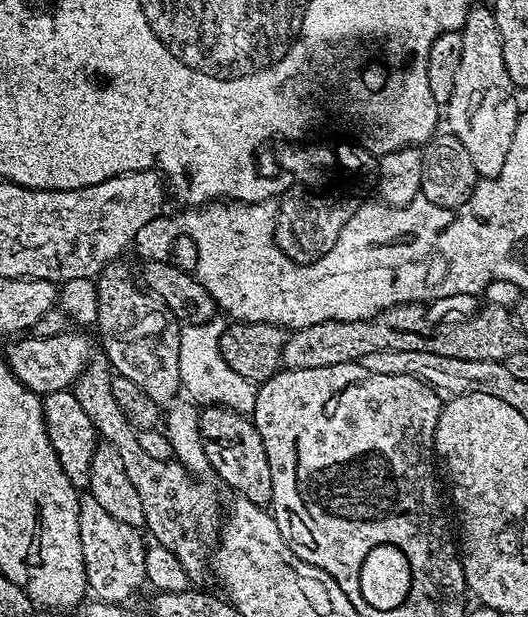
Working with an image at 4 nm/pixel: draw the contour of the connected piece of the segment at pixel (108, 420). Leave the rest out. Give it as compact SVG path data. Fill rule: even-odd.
M92 359L91 363L87 365L87 369L75 379L73 391L77 402L81 402L85 414L89 414L89 422L93 422L95 431L102 438L102 441L113 446L113 450L117 450L118 456L121 457L121 462L125 466L125 474L129 478L129 482L133 482L137 494L141 497L141 510L145 510L143 522L149 536L149 531L151 531L150 539L154 543L165 546L173 554L177 554L177 560L181 562L181 566L185 566L188 581L195 582L195 580L201 579L203 575L208 575L211 554L219 538L221 527L219 496L206 484L208 482L206 479L194 475L187 468L182 468L178 460L174 458L170 460L152 458L141 447L139 432L129 422L129 418L125 418L121 406L117 406L117 398L113 398L112 375L111 365L107 363L106 359Z

